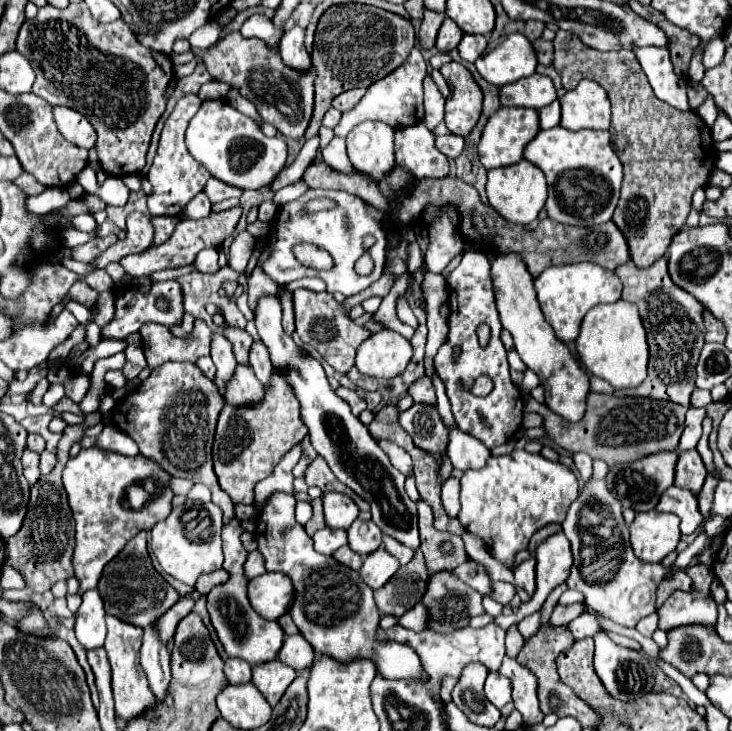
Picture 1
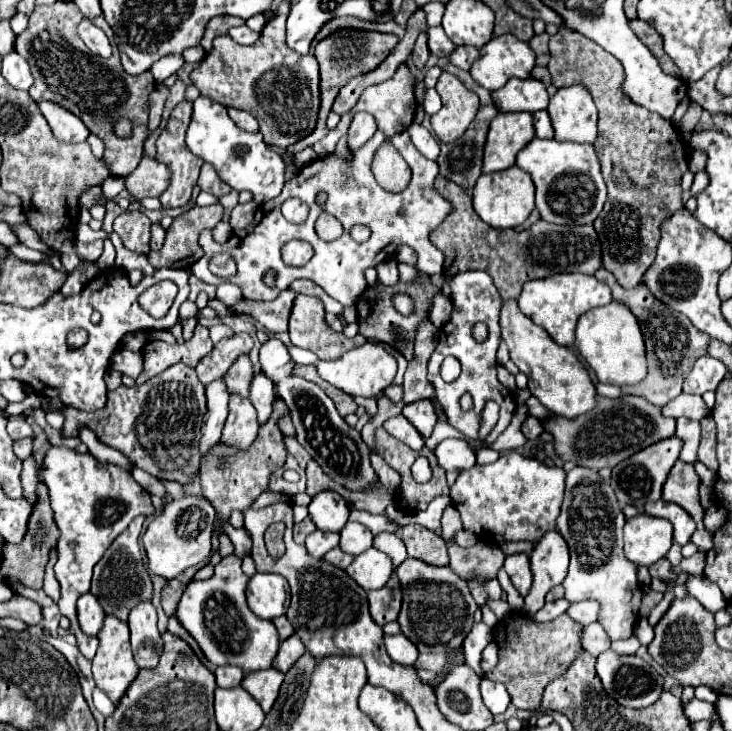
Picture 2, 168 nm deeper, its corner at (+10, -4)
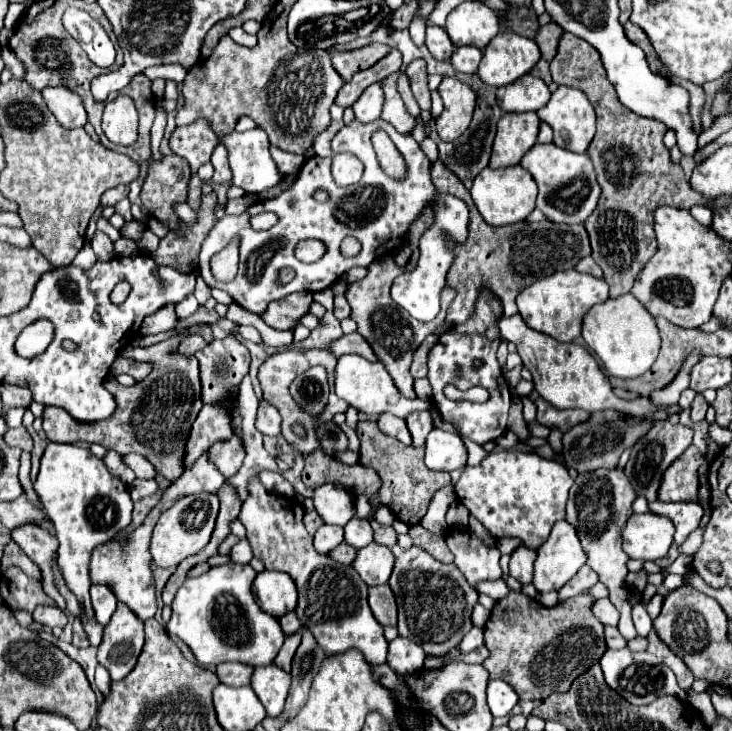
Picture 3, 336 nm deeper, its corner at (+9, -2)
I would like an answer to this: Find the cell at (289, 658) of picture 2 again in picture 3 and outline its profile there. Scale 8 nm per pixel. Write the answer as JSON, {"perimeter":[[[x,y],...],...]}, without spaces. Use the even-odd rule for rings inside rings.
{"perimeter":[[[294,633],[294,635],[286,637],[286,641],[284,641],[284,645],[282,645],[280,653],[278,653],[278,657],[274,659],[274,663],[276,663],[280,669],[290,671],[290,663],[292,663],[292,657],[294,657],[298,645],[300,645],[300,639],[302,639],[300,633]]]}

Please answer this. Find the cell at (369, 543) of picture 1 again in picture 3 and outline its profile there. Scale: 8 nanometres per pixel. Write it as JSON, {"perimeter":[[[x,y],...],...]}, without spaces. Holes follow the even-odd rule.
{"perimeter":[[[350,519],[350,523],[344,527],[344,541],[350,543],[354,549],[362,549],[366,545],[370,545],[372,539],[372,527],[368,521],[364,519]]]}

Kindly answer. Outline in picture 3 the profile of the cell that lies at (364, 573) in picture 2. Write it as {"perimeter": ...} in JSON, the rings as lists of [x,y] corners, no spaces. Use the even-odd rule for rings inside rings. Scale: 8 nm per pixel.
{"perimeter":[[[370,543],[358,551],[358,557],[354,559],[352,567],[358,571],[358,575],[368,587],[384,585],[390,579],[394,567],[394,555],[388,547]]]}

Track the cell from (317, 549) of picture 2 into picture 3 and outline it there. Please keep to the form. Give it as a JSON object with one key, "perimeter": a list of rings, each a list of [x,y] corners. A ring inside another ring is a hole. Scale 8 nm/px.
{"perimeter":[[[322,525],[314,533],[314,549],[318,553],[328,553],[344,541],[344,529],[338,525]]]}

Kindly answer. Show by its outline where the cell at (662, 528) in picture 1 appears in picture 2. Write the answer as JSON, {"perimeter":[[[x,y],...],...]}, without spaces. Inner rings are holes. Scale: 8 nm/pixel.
{"perimeter":[[[637,515],[625,523],[625,557],[635,565],[653,565],[671,549],[671,525],[665,519]]]}

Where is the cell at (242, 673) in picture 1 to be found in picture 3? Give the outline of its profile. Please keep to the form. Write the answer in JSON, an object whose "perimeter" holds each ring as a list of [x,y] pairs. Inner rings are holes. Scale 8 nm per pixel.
{"perimeter":[[[220,663],[216,667],[216,675],[224,685],[230,687],[242,687],[242,685],[250,685],[250,675],[252,675],[252,667],[250,665],[242,665],[242,663]]]}

